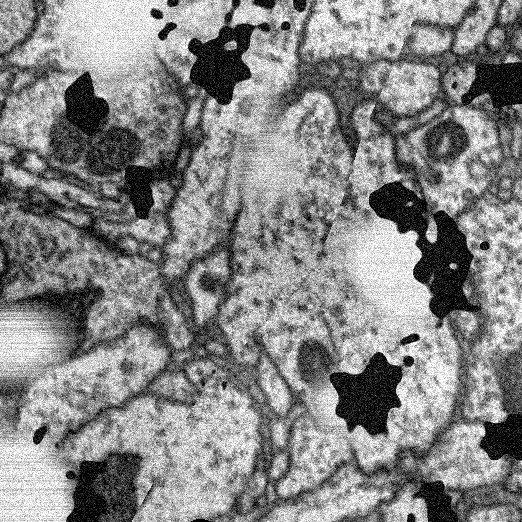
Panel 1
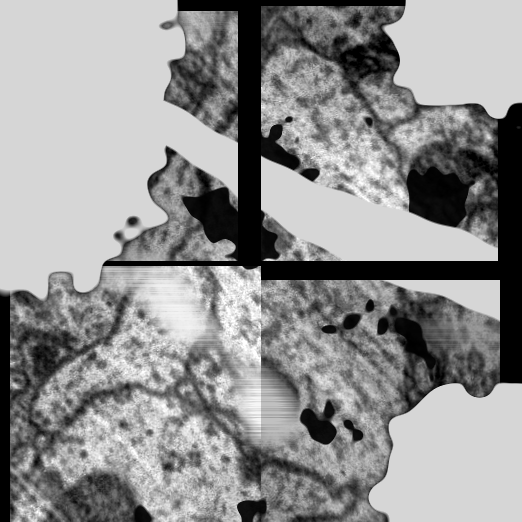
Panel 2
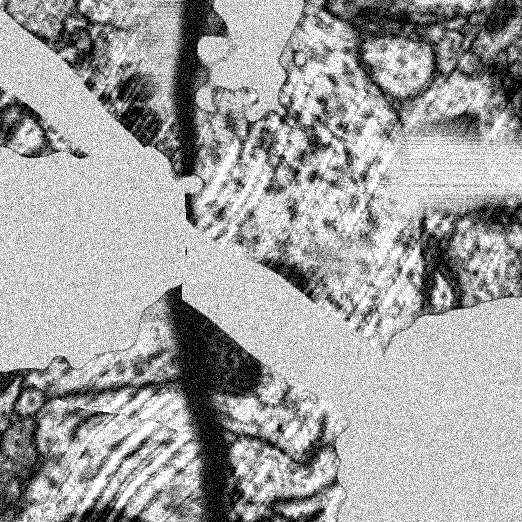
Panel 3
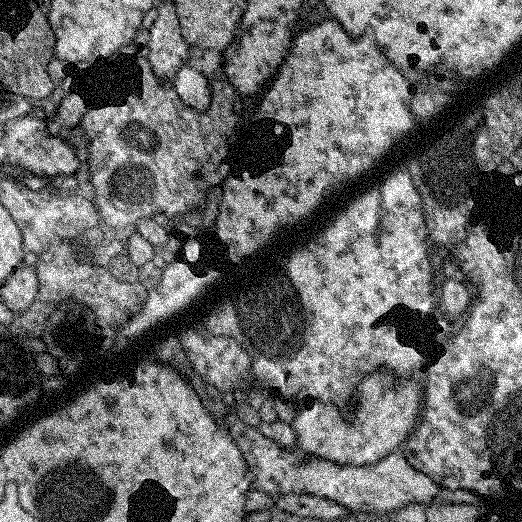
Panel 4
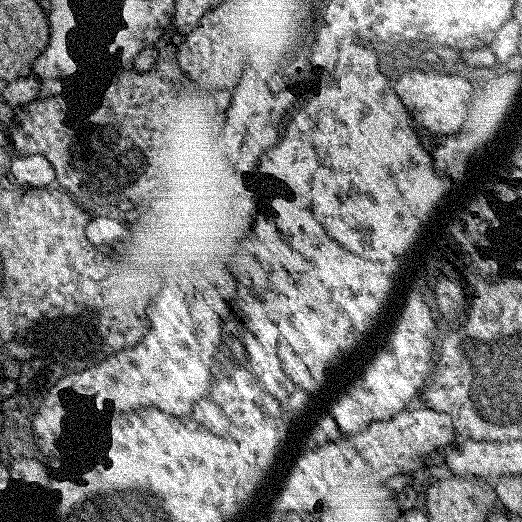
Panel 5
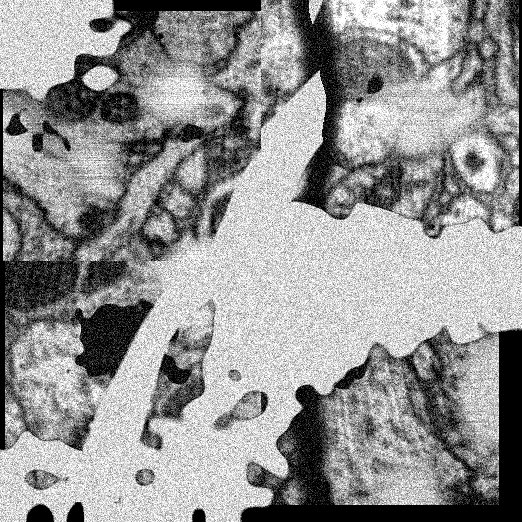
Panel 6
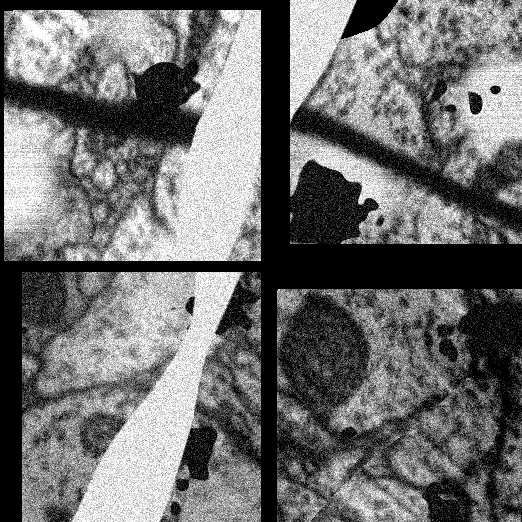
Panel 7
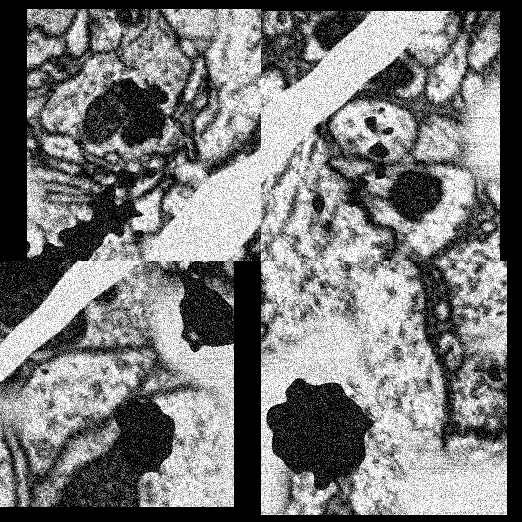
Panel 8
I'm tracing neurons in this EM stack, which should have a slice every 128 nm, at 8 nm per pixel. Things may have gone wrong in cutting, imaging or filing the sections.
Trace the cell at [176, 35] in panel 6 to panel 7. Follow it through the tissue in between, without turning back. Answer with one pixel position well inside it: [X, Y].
[149, 50]

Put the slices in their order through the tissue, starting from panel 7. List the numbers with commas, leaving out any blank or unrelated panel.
7, 4, 3, 2, 5, 1, 8, 6

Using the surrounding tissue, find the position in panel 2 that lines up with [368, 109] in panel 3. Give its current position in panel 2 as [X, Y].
[370, 135]

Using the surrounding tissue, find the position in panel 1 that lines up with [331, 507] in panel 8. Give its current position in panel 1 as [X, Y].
[332, 465]

